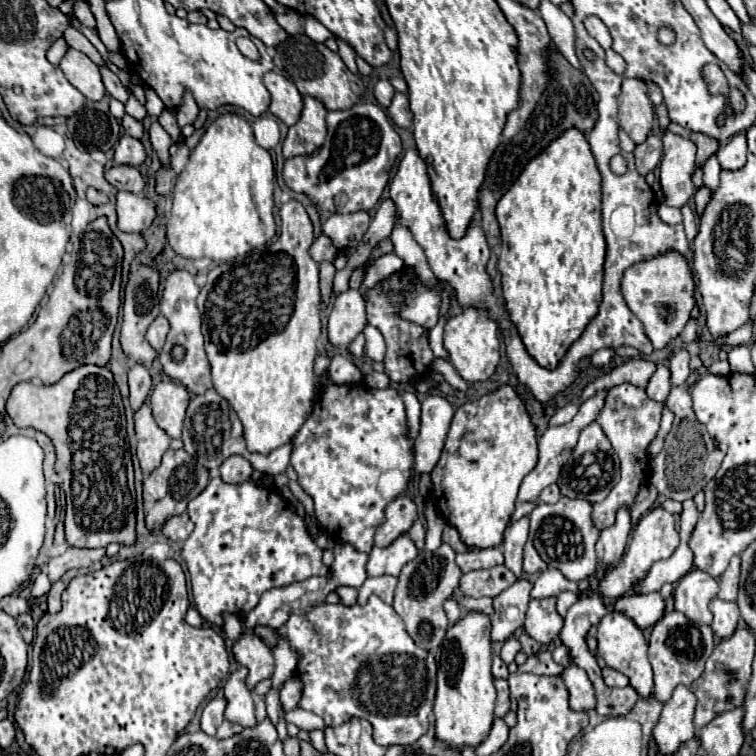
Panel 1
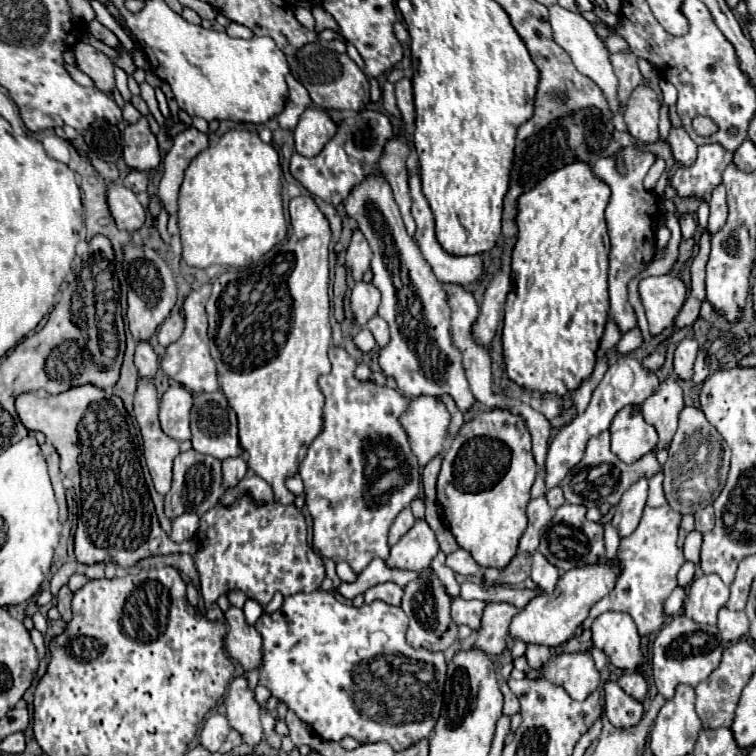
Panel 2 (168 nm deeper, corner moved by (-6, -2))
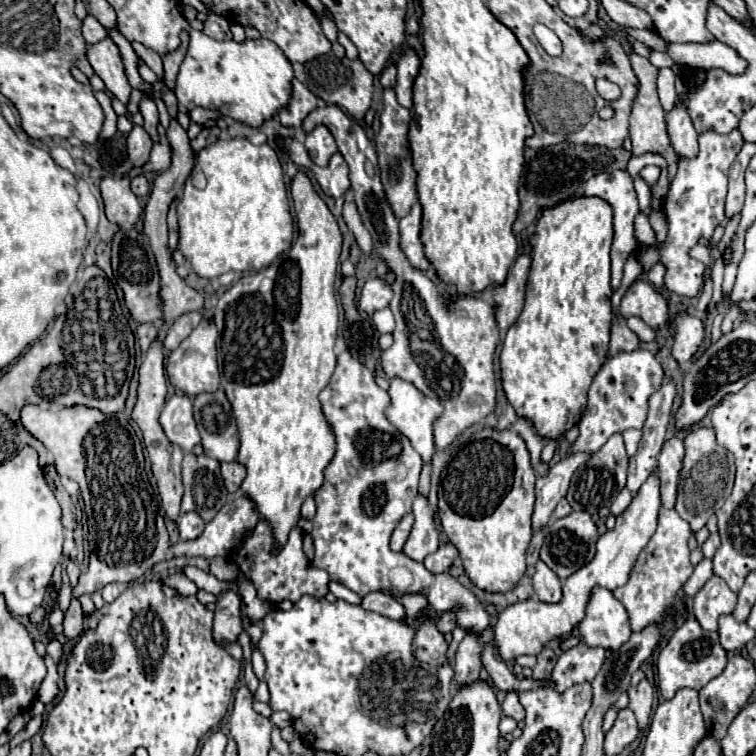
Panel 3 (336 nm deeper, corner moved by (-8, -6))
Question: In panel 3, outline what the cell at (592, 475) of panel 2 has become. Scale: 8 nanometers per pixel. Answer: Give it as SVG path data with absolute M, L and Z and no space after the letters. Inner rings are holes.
M613 434L603 446L601 450L597 450L587 462L585 466L579 466L571 478L571 486L567 492L567 500L571 504L573 510L585 510L589 514L597 514L599 508L603 506L611 506L611 502L617 498L617 494L623 490L625 486L625 478L627 478L627 462L629 456L625 452L625 444L621 434Z

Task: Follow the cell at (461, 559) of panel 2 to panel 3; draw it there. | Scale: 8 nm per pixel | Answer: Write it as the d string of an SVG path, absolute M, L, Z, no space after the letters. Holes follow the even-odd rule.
M441 544L435 554L429 554L429 556L423 560L423 564L425 564L427 570L431 570L431 572L437 574L437 572L447 572L447 568L449 568L457 558L459 558L459 552L457 552L457 548L455 548L453 544Z

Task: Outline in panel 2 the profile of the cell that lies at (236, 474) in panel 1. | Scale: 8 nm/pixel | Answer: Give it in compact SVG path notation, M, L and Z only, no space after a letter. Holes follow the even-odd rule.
M243 456L223 460L223 488L235 488L247 474L247 462Z

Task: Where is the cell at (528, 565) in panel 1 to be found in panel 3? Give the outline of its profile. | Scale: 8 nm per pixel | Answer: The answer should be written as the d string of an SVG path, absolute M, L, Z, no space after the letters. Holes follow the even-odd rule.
M537 562L537 570L533 574L533 590L537 594L537 598L541 602L547 604L555 604L561 600L561 580L557 578L557 574L545 564L545 562Z

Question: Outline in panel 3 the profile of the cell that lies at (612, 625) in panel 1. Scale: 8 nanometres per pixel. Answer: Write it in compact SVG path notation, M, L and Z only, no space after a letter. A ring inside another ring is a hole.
M601 586L591 590L585 618L577 628L585 644L611 650L617 650L631 636L629 618L623 604L613 596L611 590L605 590Z

